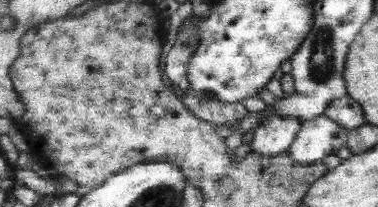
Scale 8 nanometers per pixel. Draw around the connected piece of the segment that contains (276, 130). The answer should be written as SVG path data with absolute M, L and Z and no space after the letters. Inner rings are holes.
M274 97L274 102L266 105L260 112L260 122L258 122L260 126L257 127L251 140L251 150L263 158L278 156L288 150L302 124L301 120L275 112L275 104L281 100L282 98Z

